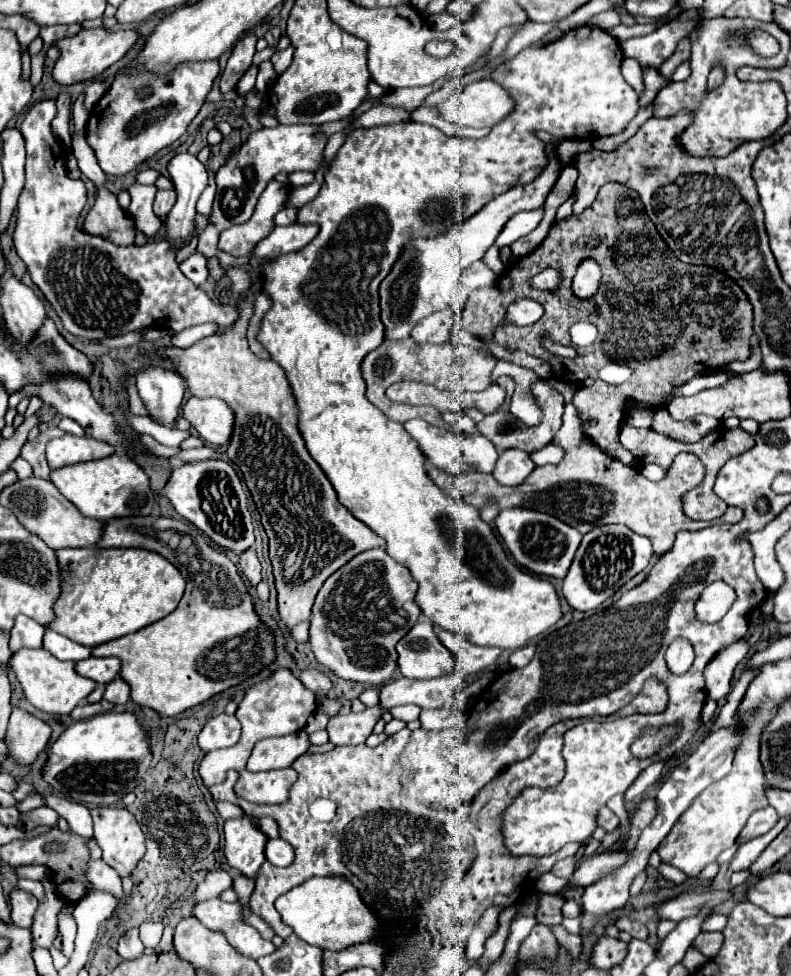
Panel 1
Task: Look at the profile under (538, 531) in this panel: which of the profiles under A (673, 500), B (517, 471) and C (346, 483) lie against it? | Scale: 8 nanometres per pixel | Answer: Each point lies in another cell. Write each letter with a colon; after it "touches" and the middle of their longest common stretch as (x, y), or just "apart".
A: touches (546, 513)
B: apart
C: touches (512, 558)

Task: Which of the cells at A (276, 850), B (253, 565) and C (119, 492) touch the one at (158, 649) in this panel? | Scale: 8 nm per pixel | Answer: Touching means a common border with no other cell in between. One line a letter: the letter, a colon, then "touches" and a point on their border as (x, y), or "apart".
A: apart
B: touches (241, 574)
C: touches (130, 516)

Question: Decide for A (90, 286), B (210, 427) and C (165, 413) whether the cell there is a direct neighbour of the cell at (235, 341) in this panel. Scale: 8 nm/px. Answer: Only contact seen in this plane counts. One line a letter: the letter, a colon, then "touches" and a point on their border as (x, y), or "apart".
A: touches (233, 323)
B: touches (225, 402)
C: touches (179, 374)

